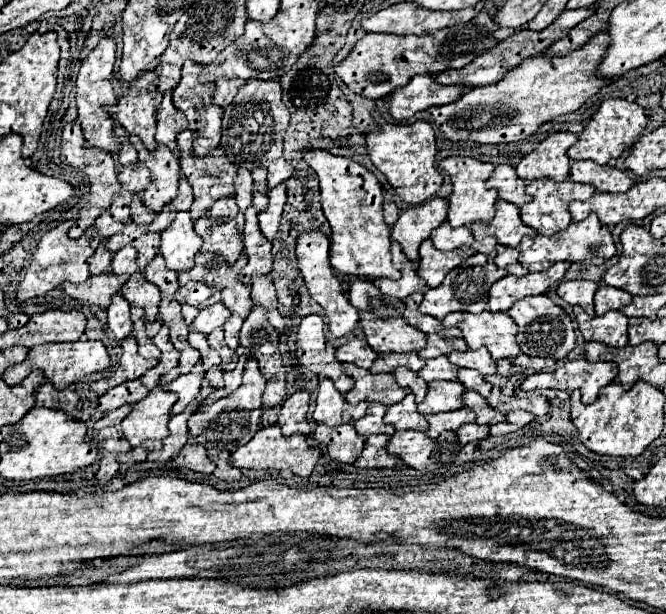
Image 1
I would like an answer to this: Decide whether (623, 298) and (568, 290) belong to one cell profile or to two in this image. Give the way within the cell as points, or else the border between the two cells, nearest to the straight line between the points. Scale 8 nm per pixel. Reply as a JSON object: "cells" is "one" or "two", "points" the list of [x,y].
{"cells":"two","points":[[596,316],[594,310],[594,296],[597,292],[597,289],[599,288],[599,284]]}

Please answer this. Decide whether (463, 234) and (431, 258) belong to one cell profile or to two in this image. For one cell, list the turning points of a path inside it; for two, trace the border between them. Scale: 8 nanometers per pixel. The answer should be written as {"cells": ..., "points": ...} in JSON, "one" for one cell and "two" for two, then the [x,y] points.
{"cells":"two","points":[[430,238],[433,242],[433,245],[437,249],[440,249],[441,251],[453,251],[453,249],[470,247]]}

